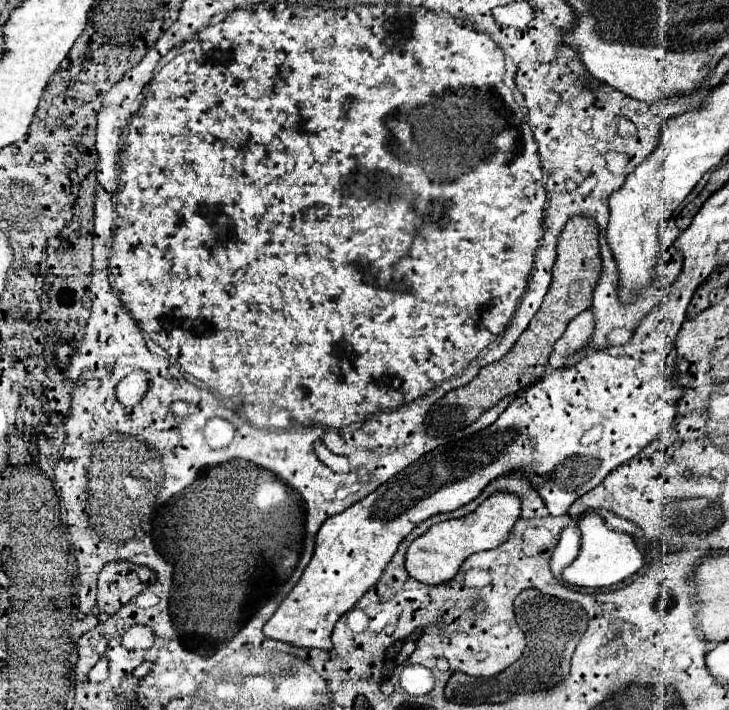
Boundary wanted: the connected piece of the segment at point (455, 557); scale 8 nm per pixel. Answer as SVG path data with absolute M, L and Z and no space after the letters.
M496 492L484 504L480 504L472 514L458 520L434 524L428 532L416 538L406 552L406 570L418 582L432 586L444 584L446 578L454 578L454 574L468 556L482 550L492 550L502 542L506 542L518 518L520 518L520 498L514 494Z

